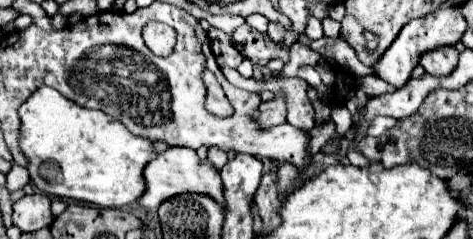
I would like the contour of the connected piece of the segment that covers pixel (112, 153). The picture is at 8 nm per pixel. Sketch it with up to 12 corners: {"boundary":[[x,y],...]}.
{"boundary":[[54,88],[20,106],[44,194],[122,208],[158,152]]}

